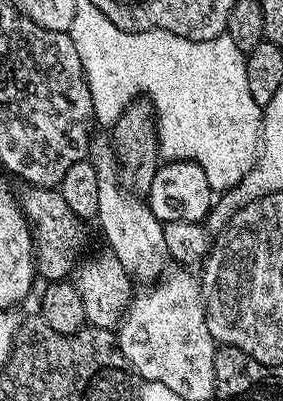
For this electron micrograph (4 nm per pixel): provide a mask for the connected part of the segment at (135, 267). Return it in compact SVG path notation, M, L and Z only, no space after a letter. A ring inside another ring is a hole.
M95 144L92 149L92 160L96 167L96 179L100 179L100 207L96 218L102 224L102 233L106 236L109 252L120 259L124 271L131 278L138 277L142 283L154 283L167 272L166 264L172 258L168 251L168 243L164 243L163 222L152 215L149 204L141 196L135 195L126 188L118 168L115 150L109 144Z

